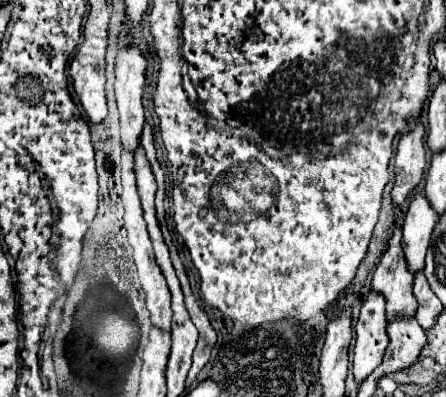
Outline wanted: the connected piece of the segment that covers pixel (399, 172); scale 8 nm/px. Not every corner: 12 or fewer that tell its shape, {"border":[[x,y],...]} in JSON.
{"border":[[419,123],[405,131],[395,151],[395,205],[423,179]]}

